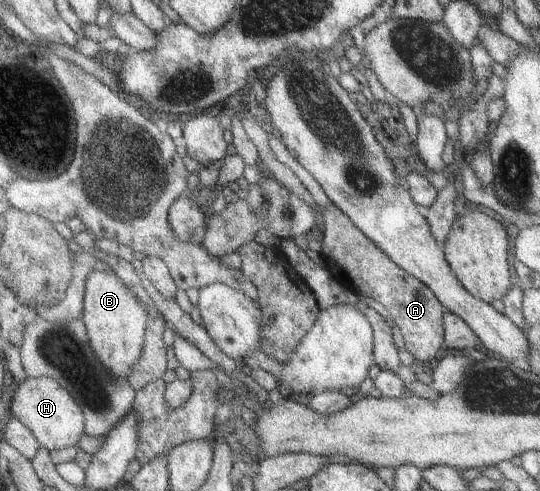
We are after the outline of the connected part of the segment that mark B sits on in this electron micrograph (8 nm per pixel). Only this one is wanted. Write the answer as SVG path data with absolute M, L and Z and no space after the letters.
M104 266L96 268L88 278L84 316L92 346L104 364L116 378L130 379L144 355L147 329L152 320L151 306L142 297L136 296L135 289L130 290L115 271Z

